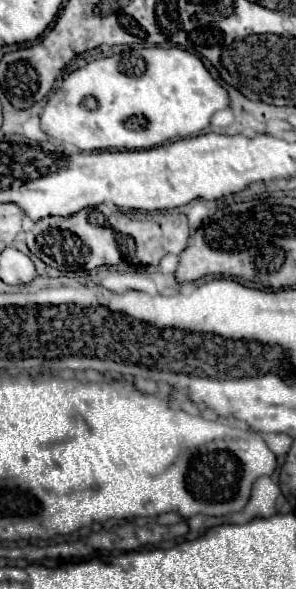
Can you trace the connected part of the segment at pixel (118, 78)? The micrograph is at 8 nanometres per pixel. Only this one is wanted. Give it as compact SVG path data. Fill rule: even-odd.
M153 45L145 49L131 49L121 55L93 59L81 69L69 73L59 89L47 99L39 115L41 129L59 141L73 143L81 151L93 149L147 149L171 139L185 139L199 135L209 127L209 117L229 107L227 91L209 75L199 57L179 47Z

